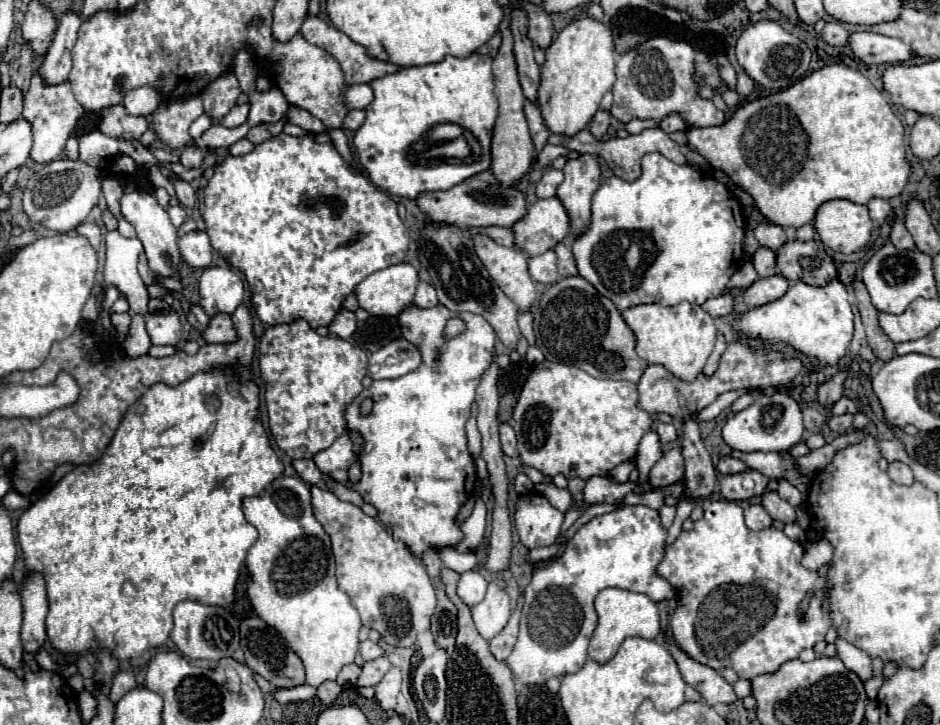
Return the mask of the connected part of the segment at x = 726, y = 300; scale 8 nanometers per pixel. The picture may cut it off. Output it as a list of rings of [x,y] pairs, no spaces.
[[[725,293],[725,295],[719,295],[715,299],[705,301],[701,307],[705,311],[709,311],[709,315],[713,315],[713,317],[727,317],[727,315],[733,313],[735,301],[733,301],[733,297],[729,293]]]

